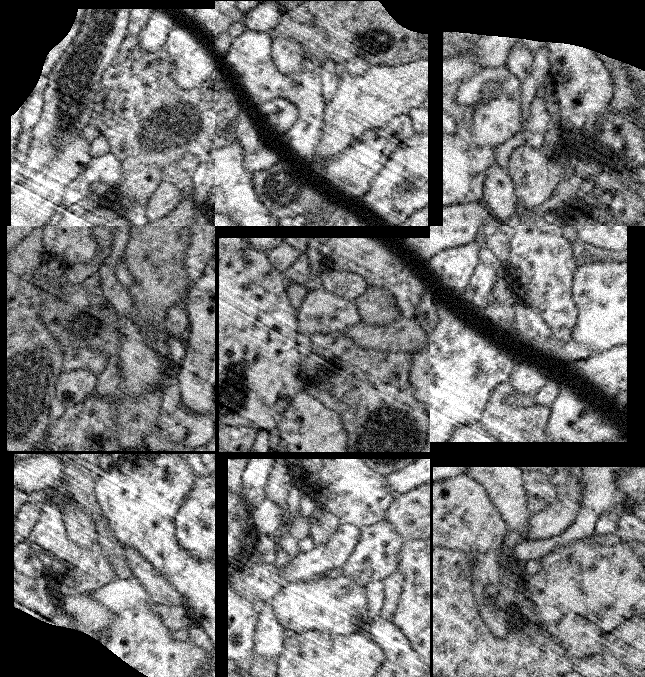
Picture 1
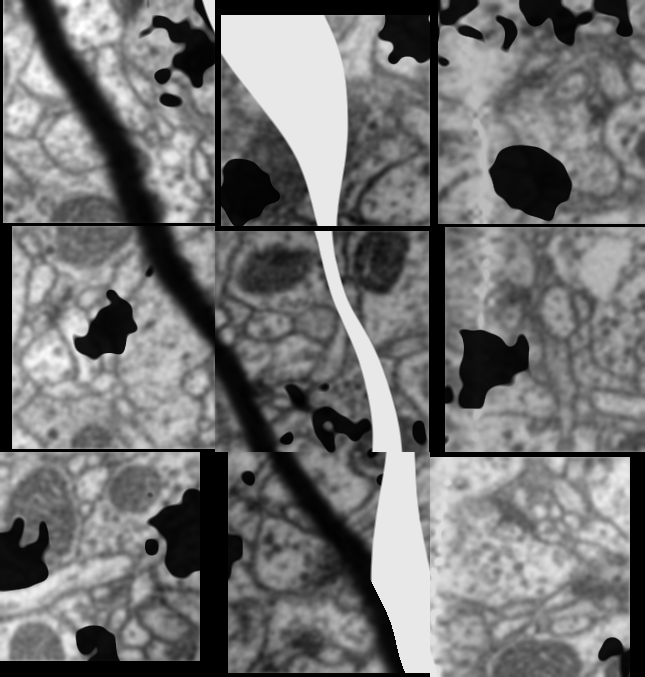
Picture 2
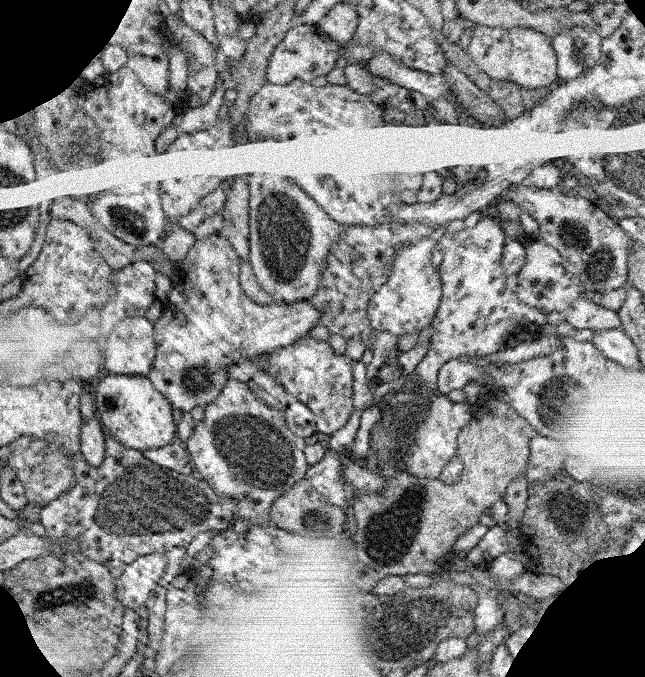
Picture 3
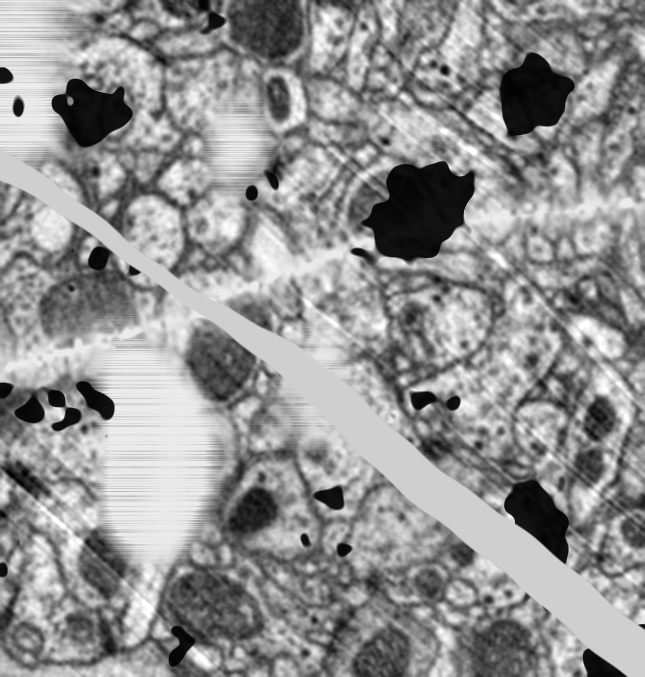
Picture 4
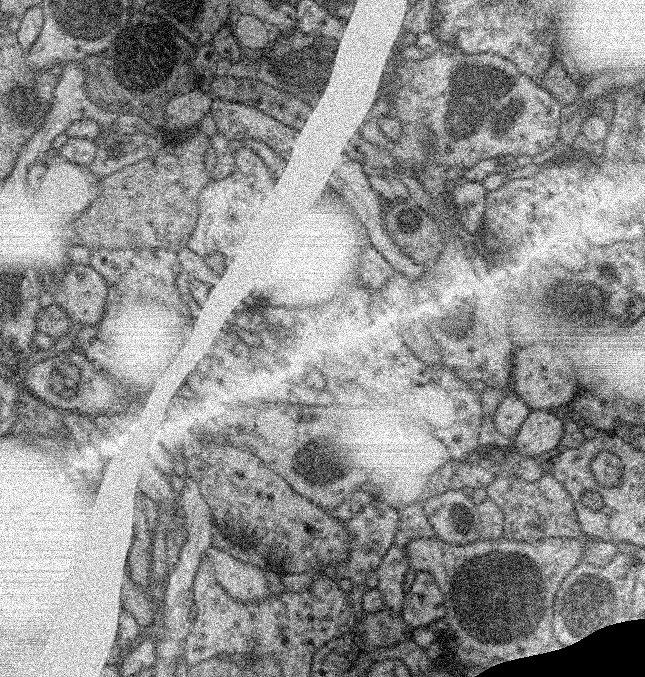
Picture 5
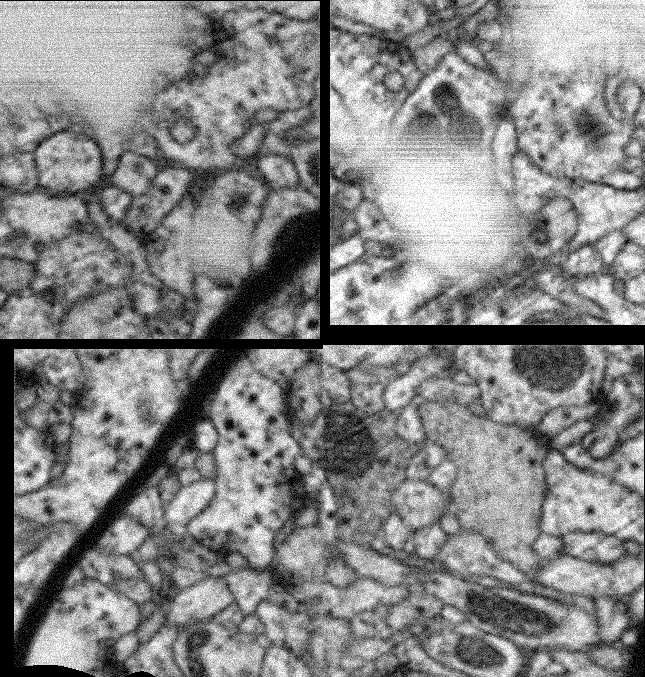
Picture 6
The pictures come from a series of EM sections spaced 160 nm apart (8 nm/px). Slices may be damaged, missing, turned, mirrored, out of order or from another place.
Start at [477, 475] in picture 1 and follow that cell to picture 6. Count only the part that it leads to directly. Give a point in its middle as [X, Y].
[132, 413]

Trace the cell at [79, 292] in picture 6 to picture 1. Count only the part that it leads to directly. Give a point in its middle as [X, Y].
[320, 312]

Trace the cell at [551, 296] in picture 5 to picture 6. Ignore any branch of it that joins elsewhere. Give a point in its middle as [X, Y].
[12, 122]

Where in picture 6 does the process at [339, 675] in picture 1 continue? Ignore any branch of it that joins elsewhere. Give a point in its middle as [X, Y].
[72, 634]

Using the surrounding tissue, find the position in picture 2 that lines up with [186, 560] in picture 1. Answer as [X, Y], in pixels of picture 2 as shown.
[289, 601]

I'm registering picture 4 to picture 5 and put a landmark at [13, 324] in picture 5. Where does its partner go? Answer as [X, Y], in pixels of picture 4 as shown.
[606, 416]

